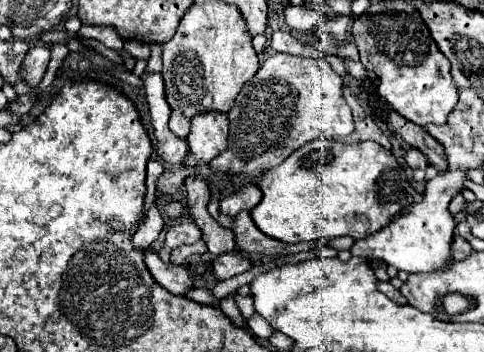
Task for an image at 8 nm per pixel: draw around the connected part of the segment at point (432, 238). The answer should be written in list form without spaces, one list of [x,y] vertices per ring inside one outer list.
[[[464,171],[438,173],[436,179],[426,183],[426,191],[422,199],[414,203],[406,215],[396,217],[382,231],[366,239],[354,241],[354,245],[350,247],[350,253],[366,259],[380,259],[386,265],[392,265],[398,271],[408,271],[408,273],[432,273],[442,269],[450,257],[452,235],[456,227],[456,221],[448,211],[448,203],[452,201],[454,195],[460,193],[460,189],[464,189],[466,181],[468,179]]]

